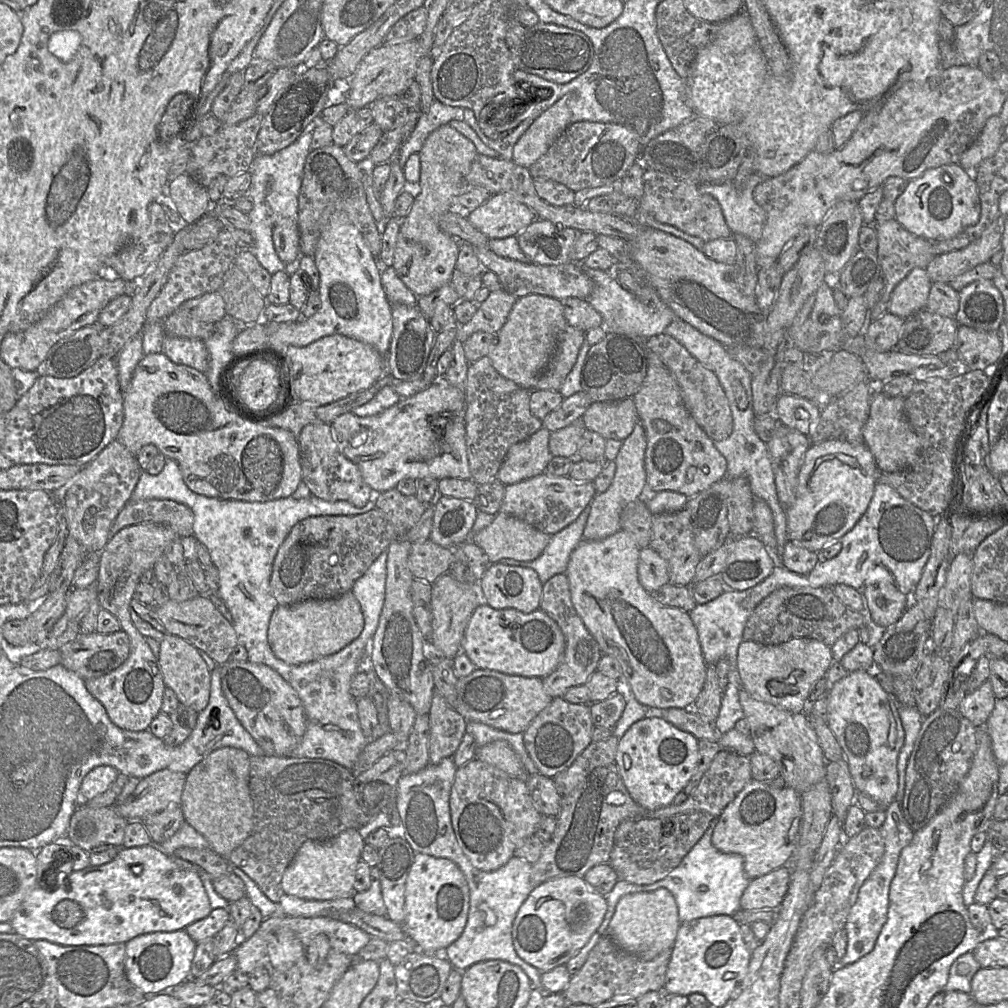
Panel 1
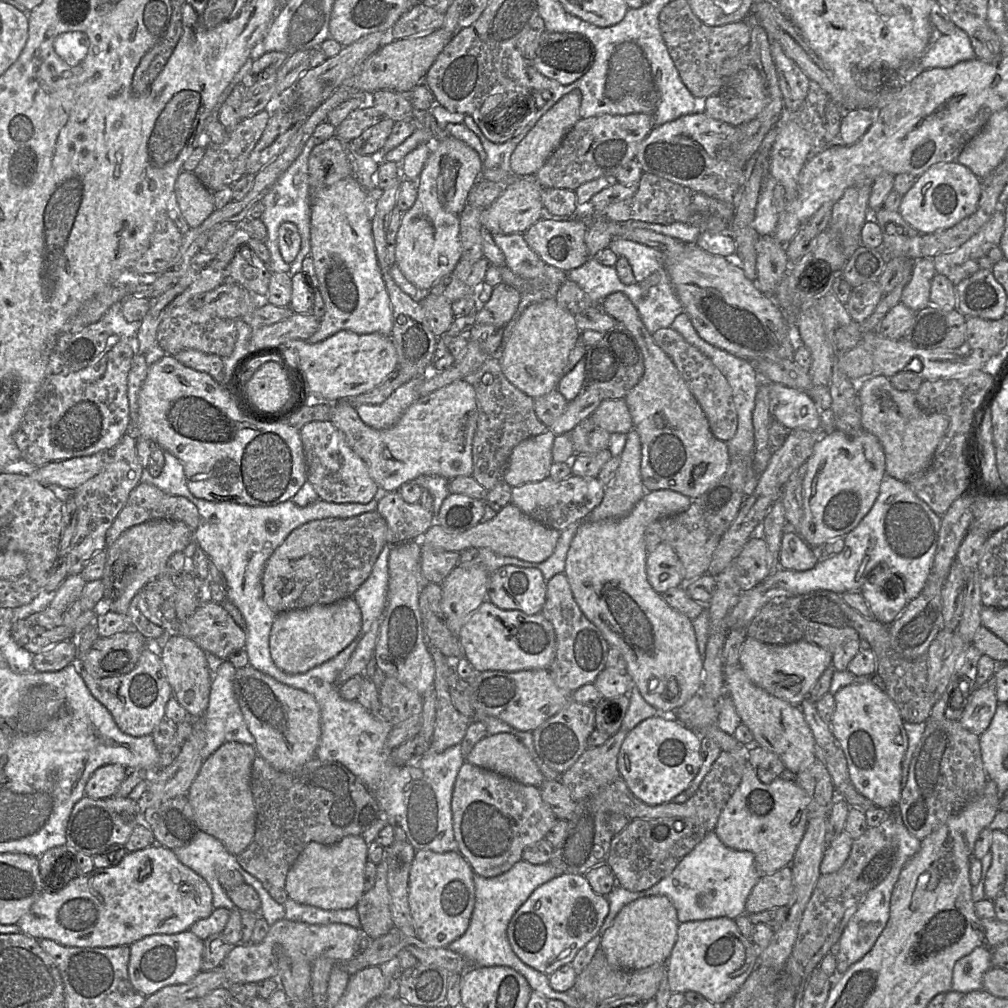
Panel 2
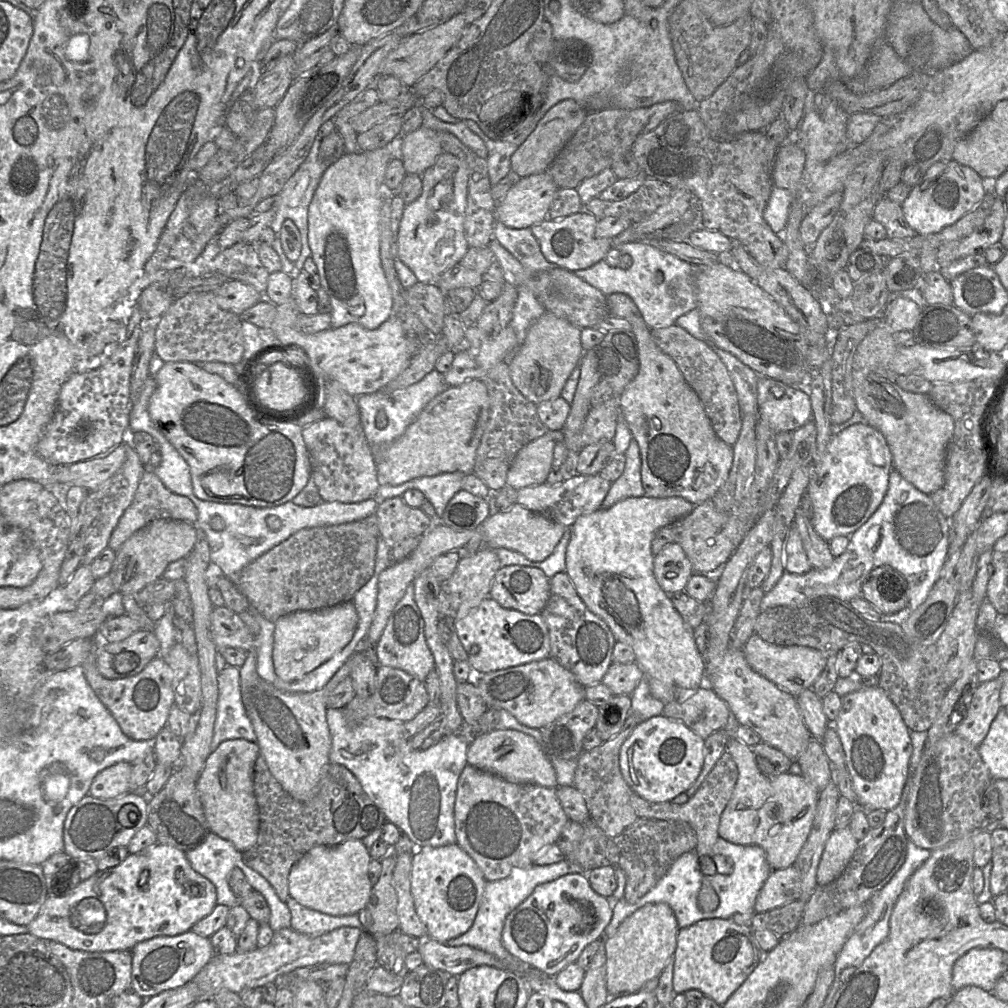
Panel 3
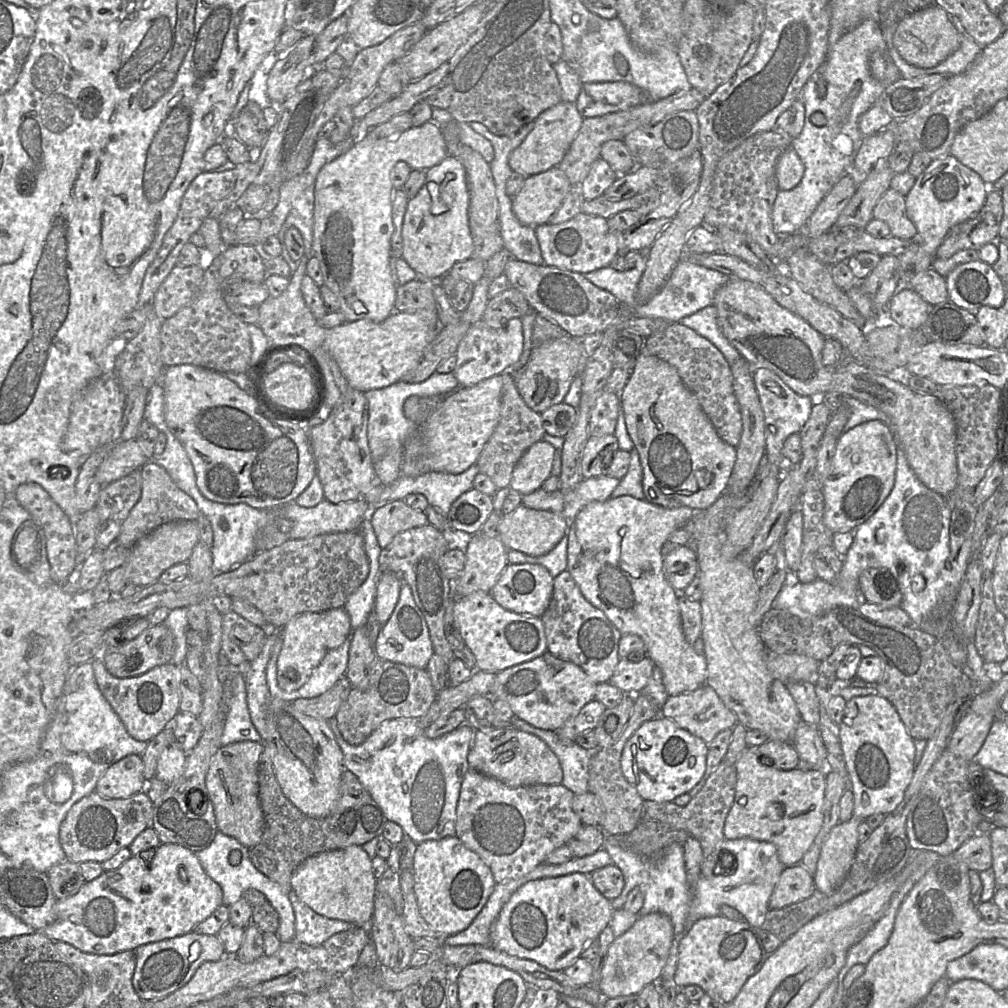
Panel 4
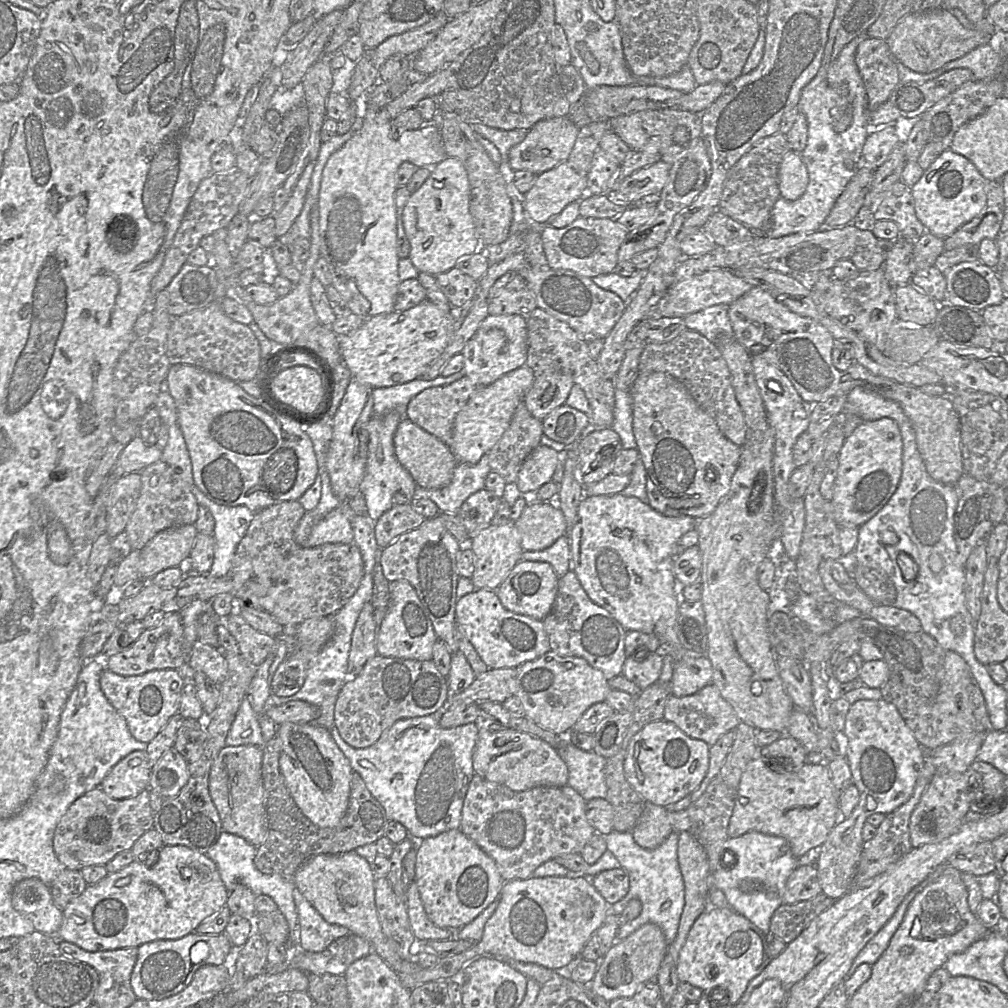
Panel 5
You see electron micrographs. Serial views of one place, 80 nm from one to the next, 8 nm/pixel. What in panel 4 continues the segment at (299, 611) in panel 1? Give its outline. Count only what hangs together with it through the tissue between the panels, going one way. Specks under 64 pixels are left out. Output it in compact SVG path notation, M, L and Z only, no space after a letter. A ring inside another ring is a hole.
M344 607L306 612L293 617L279 631L282 648L277 659L278 686L286 692L293 692L303 686L324 656L344 643L350 630L350 617Z

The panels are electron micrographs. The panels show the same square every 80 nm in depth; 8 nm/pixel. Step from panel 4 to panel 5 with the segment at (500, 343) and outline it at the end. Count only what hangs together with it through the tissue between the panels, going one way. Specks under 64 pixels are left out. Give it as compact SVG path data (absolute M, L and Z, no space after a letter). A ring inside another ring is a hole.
M517 314L488 315L461 351L464 357L461 371L477 386L486 386L506 373L526 365L527 350L527 319Z

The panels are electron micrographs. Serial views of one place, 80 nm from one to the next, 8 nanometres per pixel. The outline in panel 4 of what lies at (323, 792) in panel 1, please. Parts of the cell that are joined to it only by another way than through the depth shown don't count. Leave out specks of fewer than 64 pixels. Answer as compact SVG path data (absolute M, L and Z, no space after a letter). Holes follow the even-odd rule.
M263 743L258 762L258 796L264 815L260 842L249 849L249 857L257 870L276 882L287 894L292 891L292 873L306 858L323 851L359 845L381 836L388 821L379 805L364 789L358 777L343 769L339 797L329 815L314 818L301 812L283 793L274 773L273 748Z

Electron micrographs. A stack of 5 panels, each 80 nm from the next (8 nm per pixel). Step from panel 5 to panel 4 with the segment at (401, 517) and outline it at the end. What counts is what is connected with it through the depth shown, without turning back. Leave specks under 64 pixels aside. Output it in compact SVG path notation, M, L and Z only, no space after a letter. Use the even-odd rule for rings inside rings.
M404 500L388 502L376 509L369 508L369 516L381 549L406 530L429 524L424 511L415 510Z

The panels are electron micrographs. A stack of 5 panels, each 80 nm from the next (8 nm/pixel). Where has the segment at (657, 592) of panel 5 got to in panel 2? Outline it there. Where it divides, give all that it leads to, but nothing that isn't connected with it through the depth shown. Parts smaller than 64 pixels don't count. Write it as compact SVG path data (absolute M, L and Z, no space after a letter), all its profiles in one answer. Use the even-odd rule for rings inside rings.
M664 489L648 492L637 502L631 513L622 519L604 520L600 522L582 521L577 533L571 541L566 556L564 574L568 579L575 602L585 617L601 631L609 647L616 648L621 652L626 661L626 674L630 676L632 684L637 687L643 699L658 711L658 715L662 715L661 713L667 715L673 713L674 710L686 703L696 693L701 693L703 661L698 651L692 620L667 604L661 594L657 593L647 580L646 558L648 552L644 543L644 532L651 522L660 520L665 516L681 513L688 509L691 503L692 499L676 491Z

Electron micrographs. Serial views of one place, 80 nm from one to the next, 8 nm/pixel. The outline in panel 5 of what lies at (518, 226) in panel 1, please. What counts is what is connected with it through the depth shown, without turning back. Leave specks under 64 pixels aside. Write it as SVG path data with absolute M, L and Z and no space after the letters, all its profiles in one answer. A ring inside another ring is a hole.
M566 161L537 175L534 185L523 194L523 209L535 224L549 224L569 203L586 195L586 174L574 170Z

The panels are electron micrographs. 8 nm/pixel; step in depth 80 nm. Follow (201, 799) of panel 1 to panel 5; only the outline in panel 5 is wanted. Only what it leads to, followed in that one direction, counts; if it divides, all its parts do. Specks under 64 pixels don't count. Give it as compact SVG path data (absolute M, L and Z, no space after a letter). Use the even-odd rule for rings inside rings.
M254 745L224 746L213 761L208 778L209 794L218 811L222 831L238 835L256 847L264 843L268 833L262 756L262 748Z

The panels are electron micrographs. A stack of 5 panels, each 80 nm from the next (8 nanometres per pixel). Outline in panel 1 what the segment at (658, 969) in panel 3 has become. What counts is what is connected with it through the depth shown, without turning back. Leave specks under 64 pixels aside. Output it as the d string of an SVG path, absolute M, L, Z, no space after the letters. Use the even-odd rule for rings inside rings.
M659 888L622 896L604 935L622 950L648 961L673 947L680 924L673 895L667 889Z

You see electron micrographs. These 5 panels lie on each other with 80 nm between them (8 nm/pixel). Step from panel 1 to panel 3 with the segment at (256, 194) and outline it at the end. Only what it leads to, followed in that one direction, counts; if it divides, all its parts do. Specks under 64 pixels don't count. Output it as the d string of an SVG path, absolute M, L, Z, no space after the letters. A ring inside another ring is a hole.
M315 139L310 152L304 162L299 166L297 171L290 177L285 183L282 190L278 195L274 197L273 207L276 207L276 215L271 224L271 229L275 233L275 240L272 243L272 248L278 254L281 260L282 269L281 272L289 274L294 271L294 263L291 262L285 255L281 241L280 241L280 229L285 220L291 220L297 226L301 235L306 234L308 236L308 210L312 201L315 190L320 182L320 179L328 167L319 156L319 148L321 139Z

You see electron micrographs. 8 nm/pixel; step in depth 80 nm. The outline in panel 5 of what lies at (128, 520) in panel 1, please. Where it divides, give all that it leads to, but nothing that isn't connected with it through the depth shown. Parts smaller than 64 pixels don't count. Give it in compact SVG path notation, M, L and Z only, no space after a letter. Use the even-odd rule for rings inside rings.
M157 461L140 472L141 492L124 532L133 550L142 549L157 533L179 525L195 524L199 503L191 487L169 464Z

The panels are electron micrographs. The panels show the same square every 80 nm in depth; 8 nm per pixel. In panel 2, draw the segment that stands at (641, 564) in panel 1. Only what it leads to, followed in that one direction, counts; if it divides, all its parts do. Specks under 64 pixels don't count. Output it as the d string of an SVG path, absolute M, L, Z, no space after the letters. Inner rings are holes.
M661 542L646 558L646 576L657 593L685 584L683 566L673 550Z

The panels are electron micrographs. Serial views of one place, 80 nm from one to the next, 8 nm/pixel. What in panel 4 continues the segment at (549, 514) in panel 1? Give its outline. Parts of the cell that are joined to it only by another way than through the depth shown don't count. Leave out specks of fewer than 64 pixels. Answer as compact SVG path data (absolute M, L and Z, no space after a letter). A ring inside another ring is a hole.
M603 474L582 479L573 490L567 492L559 489L546 492L540 488L522 495L521 503L534 510L550 511L561 515L567 521L568 530L570 522L581 509L591 502L602 502L609 499L619 482L619 479Z

